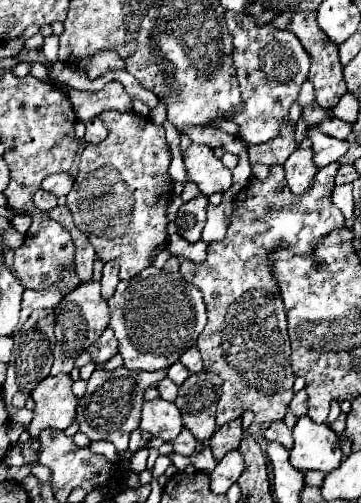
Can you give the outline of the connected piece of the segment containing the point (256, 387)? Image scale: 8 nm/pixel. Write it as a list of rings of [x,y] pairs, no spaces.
[[[339,162],[331,164],[331,180],[329,180],[329,194],[293,194],[285,184],[283,168],[271,168],[271,174],[265,182],[251,178],[249,184],[235,196],[233,200],[233,214],[227,236],[221,244],[209,244],[207,260],[195,264],[187,258],[179,258],[179,272],[185,280],[195,284],[203,292],[203,300],[207,306],[207,324],[197,338],[197,348],[203,356],[205,370],[213,370],[223,380],[223,394],[219,398],[217,408],[217,426],[237,418],[245,410],[255,414],[253,424],[247,428],[253,436],[263,436],[265,428],[273,420],[283,420],[289,400],[293,396],[293,380],[295,374],[291,372],[289,362],[289,336],[287,336],[287,314],[283,308],[283,300],[279,296],[279,286],[271,276],[269,258],[275,248],[287,248],[299,256],[311,256],[313,248],[335,228],[345,228],[345,218],[341,212],[331,204],[331,190],[333,178],[339,168]]]

